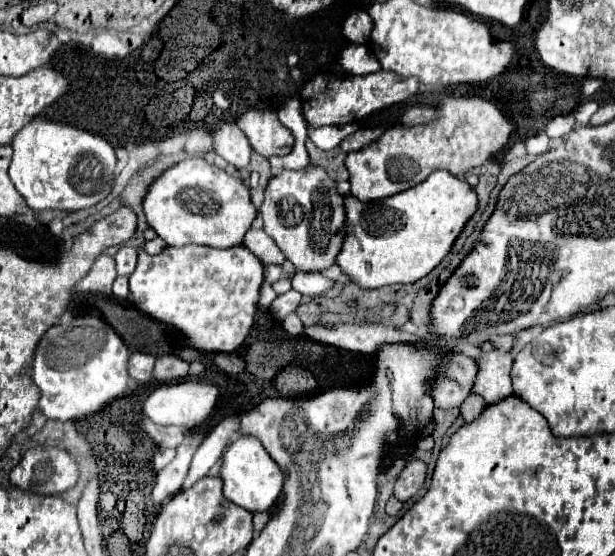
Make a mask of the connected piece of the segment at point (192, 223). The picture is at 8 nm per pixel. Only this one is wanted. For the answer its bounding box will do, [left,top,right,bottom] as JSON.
[142,157,256,249]

